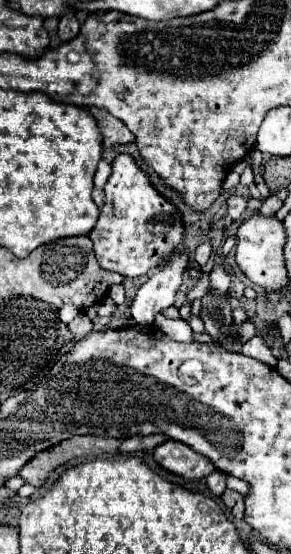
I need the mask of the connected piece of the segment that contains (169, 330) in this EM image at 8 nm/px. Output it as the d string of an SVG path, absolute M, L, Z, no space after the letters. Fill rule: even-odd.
M159 315L159 319L155 319L155 325L161 327L171 339L177 339L177 341L183 341L183 343L189 343L189 341L195 341L195 333L191 329L191 325L183 319L167 319L163 315Z

